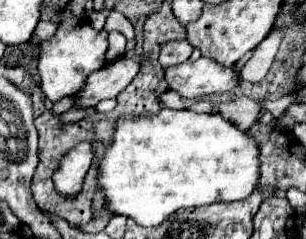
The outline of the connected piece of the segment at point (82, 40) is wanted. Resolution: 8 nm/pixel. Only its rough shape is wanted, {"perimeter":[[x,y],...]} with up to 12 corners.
{"perimeter":[[86,17],[60,23],[40,45],[50,101],[76,95],[106,63],[108,31]]}

